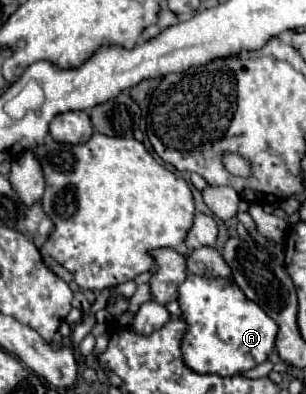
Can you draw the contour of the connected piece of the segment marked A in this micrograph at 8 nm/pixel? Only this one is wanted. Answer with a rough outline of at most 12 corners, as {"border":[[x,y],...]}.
{"border":[[187,273],[183,363],[237,375],[267,361],[277,323],[231,277]]}

